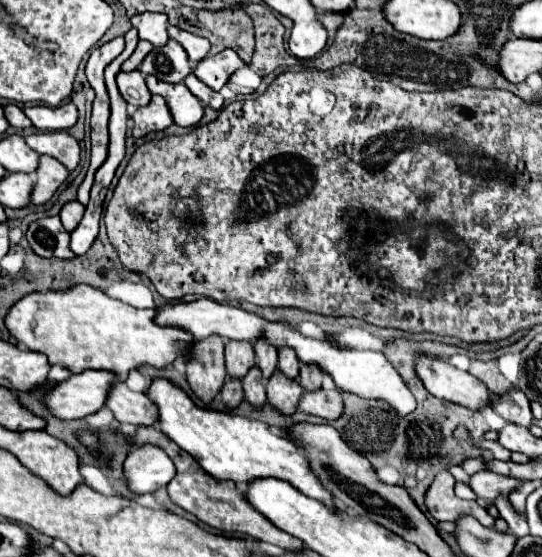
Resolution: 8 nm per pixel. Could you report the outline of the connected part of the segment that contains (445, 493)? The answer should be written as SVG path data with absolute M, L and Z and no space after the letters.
M443 471L435 477L433 485L425 495L425 503L433 521L457 521L463 515L475 517L485 527L495 527L495 519L481 509L475 501L465 501L455 495L455 479L449 471Z

